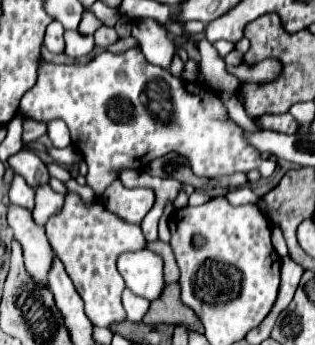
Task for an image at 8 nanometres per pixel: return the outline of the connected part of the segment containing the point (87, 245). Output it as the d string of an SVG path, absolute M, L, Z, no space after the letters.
M67 192L63 208L51 216L45 224L47 240L53 246L59 260L65 264L69 278L73 280L79 296L85 302L85 314L95 326L109 328L113 322L123 322L125 312L121 306L121 292L125 282L117 272L117 256L127 250L145 248L145 236L137 224L127 224L119 220L113 212L103 208L101 198L93 202L81 200L79 194Z

